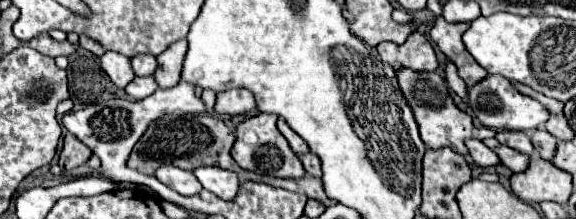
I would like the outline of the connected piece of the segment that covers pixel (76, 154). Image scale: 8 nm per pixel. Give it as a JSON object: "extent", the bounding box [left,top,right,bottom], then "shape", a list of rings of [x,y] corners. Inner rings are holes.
{"extent":[58,133,92,171],"shape":[[[68,133],[64,137],[64,149],[60,153],[58,165],[62,171],[68,171],[68,169],[74,169],[74,167],[86,163],[90,159],[90,155],[92,155],[90,147],[86,147],[80,139],[76,139],[72,133]]]}

